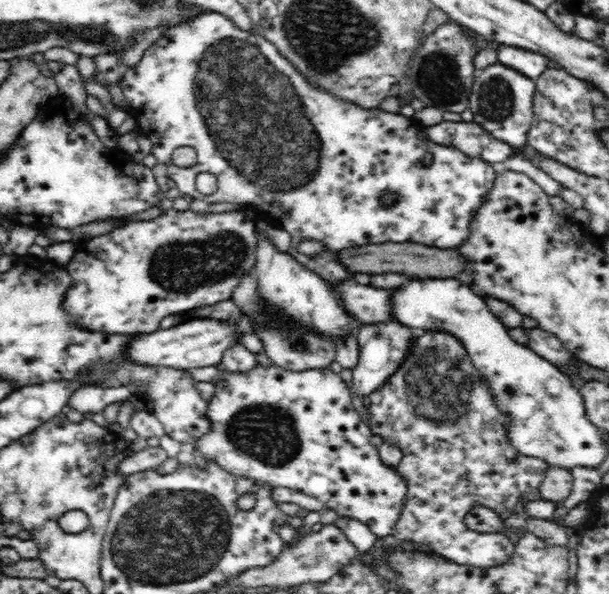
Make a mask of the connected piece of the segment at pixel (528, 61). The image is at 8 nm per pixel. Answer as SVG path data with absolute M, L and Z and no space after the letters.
M498 43L498 47L497 61L502 65L514 68L526 77L537 78L549 68L548 61L550 59L538 52L504 45L503 43Z

